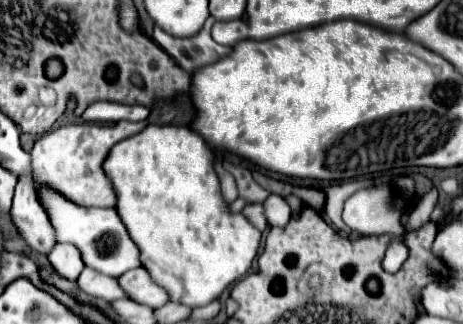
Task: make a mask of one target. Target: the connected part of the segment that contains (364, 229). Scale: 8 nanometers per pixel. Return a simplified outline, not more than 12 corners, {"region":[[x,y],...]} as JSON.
{"region":[[390,183],[372,185],[344,203],[352,231],[390,235],[384,271],[408,259],[402,207]]}

